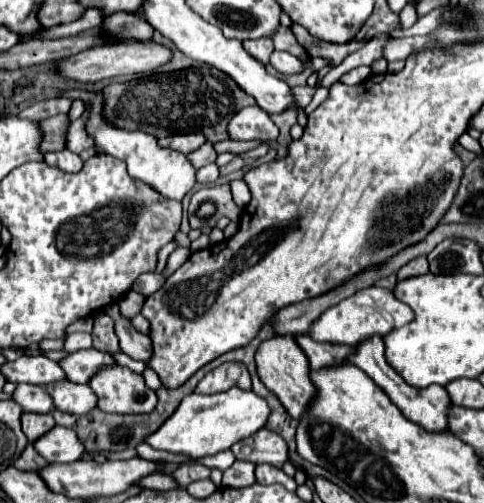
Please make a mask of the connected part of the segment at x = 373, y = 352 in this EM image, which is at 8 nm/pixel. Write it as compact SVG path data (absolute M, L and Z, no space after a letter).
M372 337L372 339L366 339L358 345L356 349L356 355L350 357L352 363L356 363L368 377L374 379L374 383L378 387L382 387L388 397L400 407L400 411L410 419L410 421L416 421L420 423L424 429L428 431L436 431L436 433L444 433L448 431L448 413L450 413L450 397L446 393L446 389L442 385L430 385L428 389L416 389L412 385L408 385L388 363L386 363L386 357L384 357L384 343L382 343L382 337Z

